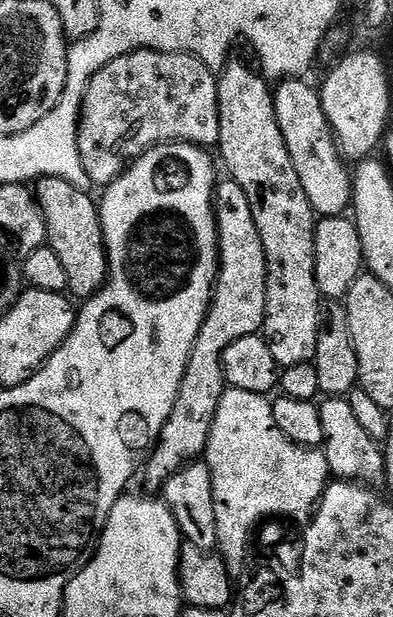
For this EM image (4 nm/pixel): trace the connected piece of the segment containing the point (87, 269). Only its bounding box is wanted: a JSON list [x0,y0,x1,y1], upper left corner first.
[34,176,108,297]

